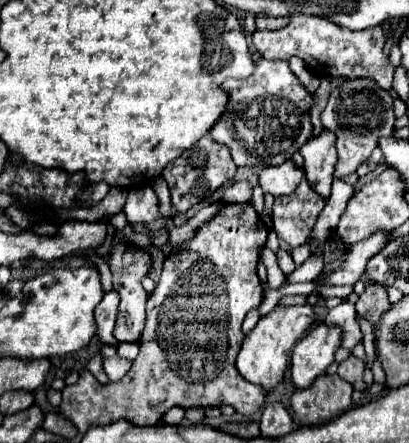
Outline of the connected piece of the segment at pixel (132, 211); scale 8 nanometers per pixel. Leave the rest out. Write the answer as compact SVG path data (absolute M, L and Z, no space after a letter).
M150 186L136 188L128 194L124 212L126 212L126 218L130 224L144 222L144 224L148 224L150 232L156 232L156 230L168 226L168 220L164 220L158 212L158 198Z

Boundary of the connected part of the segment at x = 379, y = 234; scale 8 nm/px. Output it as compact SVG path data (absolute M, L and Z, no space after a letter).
M376 230L368 238L356 242L356 244L350 244L348 252L346 252L346 260L342 262L342 266L336 272L332 272L328 276L326 282L330 286L334 286L334 284L354 286L362 278L366 262L372 256L376 256L390 240L392 240L392 232L388 232L388 230Z

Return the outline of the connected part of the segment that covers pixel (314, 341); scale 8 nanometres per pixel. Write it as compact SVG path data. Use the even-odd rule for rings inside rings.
M314 326L294 348L290 374L296 388L308 388L314 378L326 372L334 362L334 352L340 346L340 330L336 326Z

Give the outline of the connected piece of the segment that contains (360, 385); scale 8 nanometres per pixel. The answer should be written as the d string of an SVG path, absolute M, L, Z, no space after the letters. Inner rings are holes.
M352 352L338 366L338 376L344 378L346 382L350 382L354 386L354 390L364 390L366 388L366 384L362 380L362 372L364 372L364 362L360 358L356 358Z

